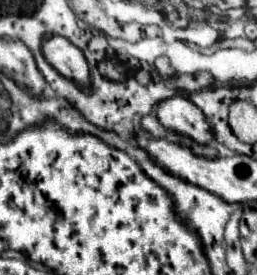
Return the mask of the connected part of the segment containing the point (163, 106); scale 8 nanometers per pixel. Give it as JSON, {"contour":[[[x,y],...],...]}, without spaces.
{"contour":[[[180,94],[158,102],[154,114],[166,128],[178,134],[186,134],[198,144],[206,144],[212,140],[212,130],[202,110]]]}

